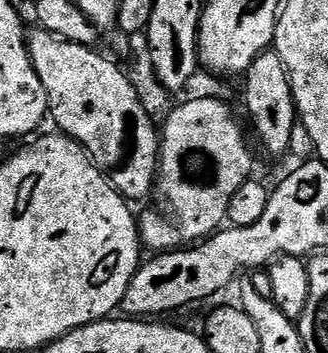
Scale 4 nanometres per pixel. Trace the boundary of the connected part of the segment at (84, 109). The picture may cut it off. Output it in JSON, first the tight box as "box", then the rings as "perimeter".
{"box":[28,28,161,200],"perimeter":[[[37,28],[28,35],[29,55],[33,61],[35,72],[47,92],[49,101],[48,117],[58,131],[67,138],[73,138],[85,153],[92,158],[93,163],[104,172],[110,184],[116,188],[127,200],[133,198],[145,198],[154,193],[157,185],[157,172],[161,156],[161,139],[159,137],[158,123],[153,123],[147,107],[141,103],[133,82],[112,62],[104,58],[91,46],[75,44],[54,34],[49,34],[43,29]]]}

